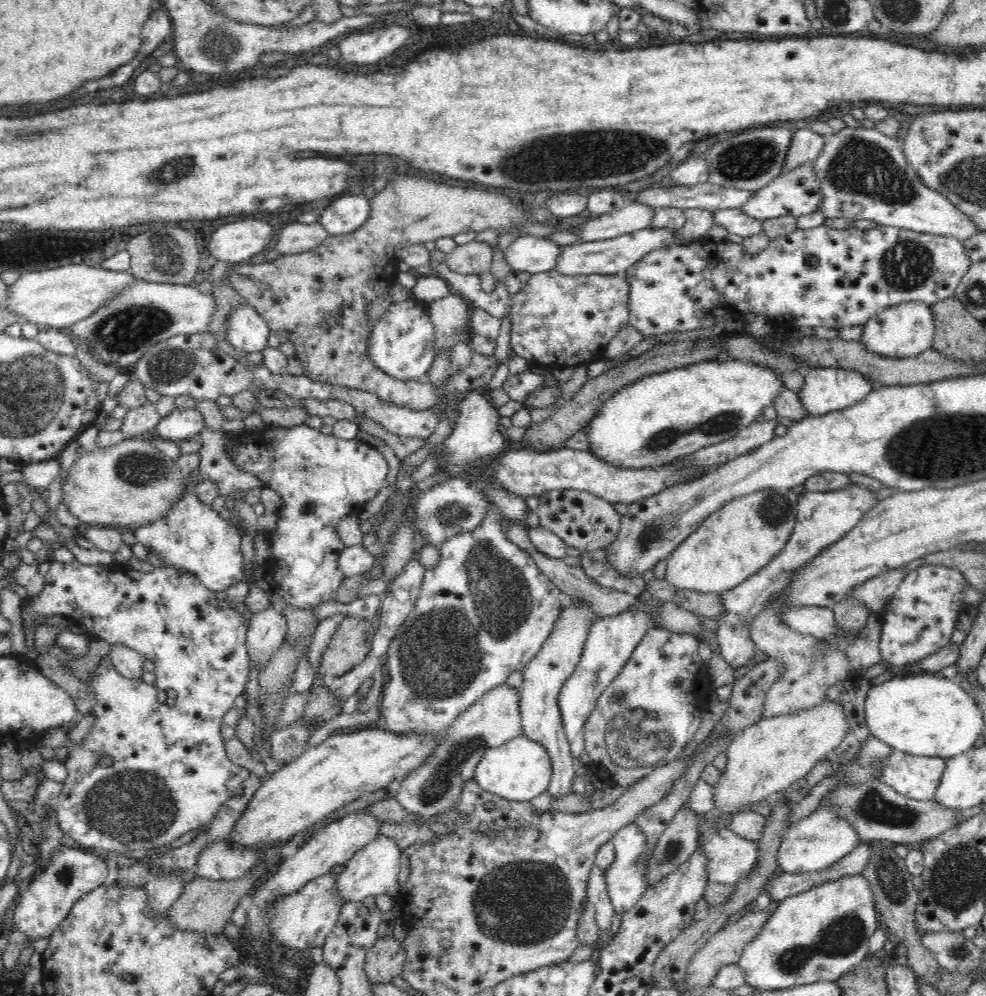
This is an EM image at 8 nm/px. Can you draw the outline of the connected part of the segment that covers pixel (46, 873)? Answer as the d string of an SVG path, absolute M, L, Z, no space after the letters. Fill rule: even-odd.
M59 845L49 856L41 873L32 880L20 896L13 915L14 927L24 932L30 941L50 938L61 922L66 920L74 903L84 894L102 887L108 877L106 862L83 850Z

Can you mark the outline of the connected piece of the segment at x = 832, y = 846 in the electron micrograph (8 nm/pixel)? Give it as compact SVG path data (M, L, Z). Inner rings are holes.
M821 800L818 808L800 822L793 823L785 832L778 852L778 863L783 873L812 873L840 863L861 844L858 832L848 820L843 820L829 802Z

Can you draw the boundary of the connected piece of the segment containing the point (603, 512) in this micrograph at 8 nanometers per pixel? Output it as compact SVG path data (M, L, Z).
M556 489L543 492L539 496L536 513L539 524L558 535L566 546L572 546L583 552L604 548L618 536L621 516L616 513L614 503L598 498L591 492L576 489Z

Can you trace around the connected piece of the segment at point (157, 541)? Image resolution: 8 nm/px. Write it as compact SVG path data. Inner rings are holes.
M184 492L178 502L172 504L172 508L166 512L166 516L140 526L134 531L137 542L143 544L147 549L155 550L163 560L171 564L174 568L181 568L190 574L196 575L200 582L211 591L225 591L232 584L244 580L244 556L240 549L240 538L242 532L234 524L228 523L226 517L214 508L207 505L207 501L201 499L196 493Z

